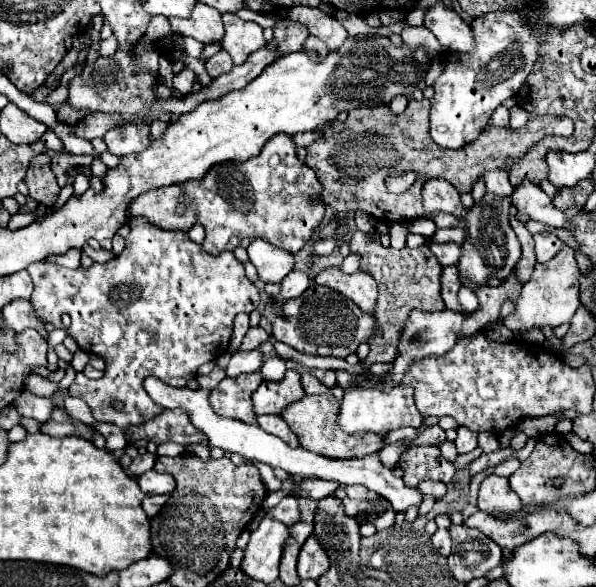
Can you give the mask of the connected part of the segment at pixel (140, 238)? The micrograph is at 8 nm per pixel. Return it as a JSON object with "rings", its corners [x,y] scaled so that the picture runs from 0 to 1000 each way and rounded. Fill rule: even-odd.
{"rings":[[[218,370],[215,383],[218,400],[211,404],[208,428],[174,451],[158,448],[148,458],[111,458],[84,445],[64,445],[47,455],[47,465],[57,479],[50,513],[64,540],[70,540],[74,550],[87,550],[101,560],[101,533],[114,533],[121,540],[114,571],[134,588],[134,595],[178,615],[174,642],[164,649],[128,635],[114,673],[141,680],[161,717],[191,721],[201,731],[232,724],[272,700],[262,687],[255,687],[255,680],[248,680],[238,659],[238,649],[248,639],[262,639],[289,659],[309,659],[329,642],[339,618],[366,612],[383,598],[393,540],[406,530],[419,533],[436,520],[436,499],[430,486],[416,479],[409,451],[389,431],[356,438],[339,424],[339,417],[319,411],[312,394],[275,394],[245,380],[242,370]],[[195,683],[208,687],[208,700],[191,697]]]}

